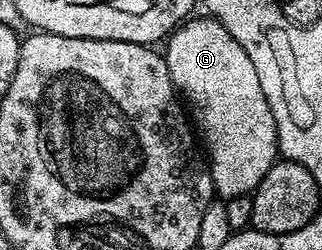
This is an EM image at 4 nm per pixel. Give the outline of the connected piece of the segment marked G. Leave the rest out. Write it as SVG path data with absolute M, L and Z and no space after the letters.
M196 19L185 20L167 39L166 59L172 85L183 95L184 92L188 95L188 104L192 107L190 116L208 159L215 195L220 198L247 196L255 192L262 178L266 178L278 159L278 134L274 114L266 102L266 94L262 94L262 85L258 82L258 73L254 71L254 62L250 62L250 54L246 54L246 50L238 46L230 30L219 20Z

